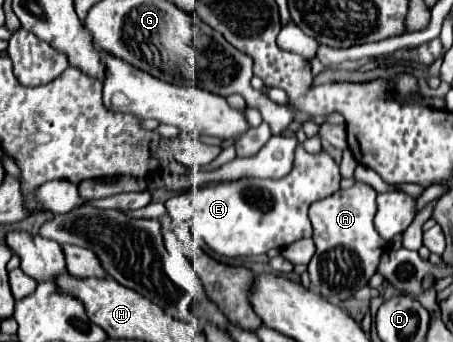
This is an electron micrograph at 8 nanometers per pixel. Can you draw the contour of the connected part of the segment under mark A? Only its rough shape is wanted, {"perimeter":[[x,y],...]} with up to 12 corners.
{"perimeter":[[377,191],[309,207],[311,289],[343,303],[377,273]]}

